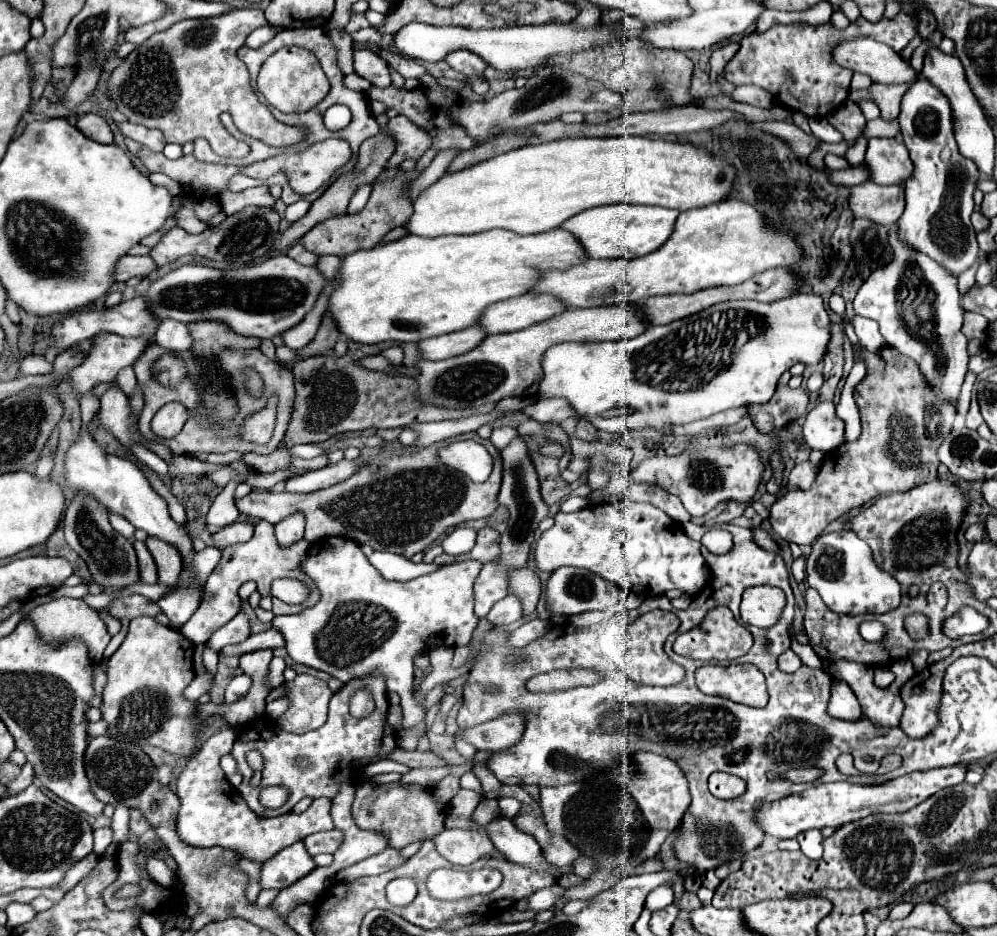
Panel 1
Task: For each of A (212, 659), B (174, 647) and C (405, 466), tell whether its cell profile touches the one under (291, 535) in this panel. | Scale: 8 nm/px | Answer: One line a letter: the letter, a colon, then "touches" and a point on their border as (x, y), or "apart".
A: apart
B: apart
C: touches (289, 517)

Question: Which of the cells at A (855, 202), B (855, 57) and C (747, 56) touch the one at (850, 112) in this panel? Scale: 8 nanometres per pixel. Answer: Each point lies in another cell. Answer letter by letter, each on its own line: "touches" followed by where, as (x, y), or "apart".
A: apart
B: apart
C: touches (837, 107)

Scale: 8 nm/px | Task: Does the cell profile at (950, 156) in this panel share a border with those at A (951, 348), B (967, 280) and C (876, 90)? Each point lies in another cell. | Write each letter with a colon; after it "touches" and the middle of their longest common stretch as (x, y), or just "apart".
A: touches (923, 252)
B: touches (972, 265)
C: touches (902, 99)

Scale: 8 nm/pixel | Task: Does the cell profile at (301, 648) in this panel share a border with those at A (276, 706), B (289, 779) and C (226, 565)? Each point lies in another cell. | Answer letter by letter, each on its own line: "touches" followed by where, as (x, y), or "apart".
A: apart
B: touches (369, 676)
C: touches (311, 581)

